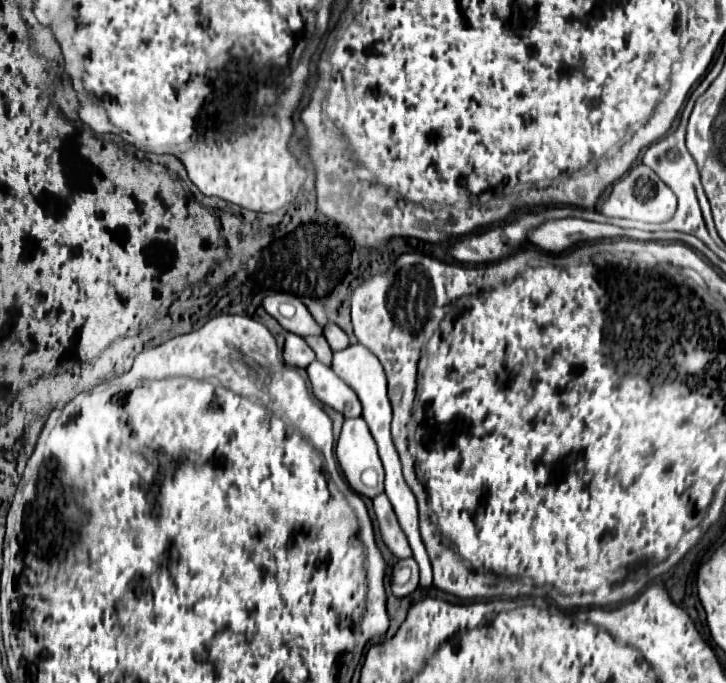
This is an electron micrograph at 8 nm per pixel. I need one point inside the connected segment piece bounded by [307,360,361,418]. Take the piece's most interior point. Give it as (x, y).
(328, 388)

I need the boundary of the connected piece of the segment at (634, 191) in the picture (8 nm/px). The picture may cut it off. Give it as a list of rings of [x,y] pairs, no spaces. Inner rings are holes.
[[[639,164],[627,172],[627,176],[619,178],[613,184],[613,190],[609,198],[605,200],[601,212],[609,218],[629,218],[629,220],[641,220],[641,222],[667,222],[673,218],[677,208],[677,198],[671,192],[671,188],[659,180],[651,168],[645,164]]]

